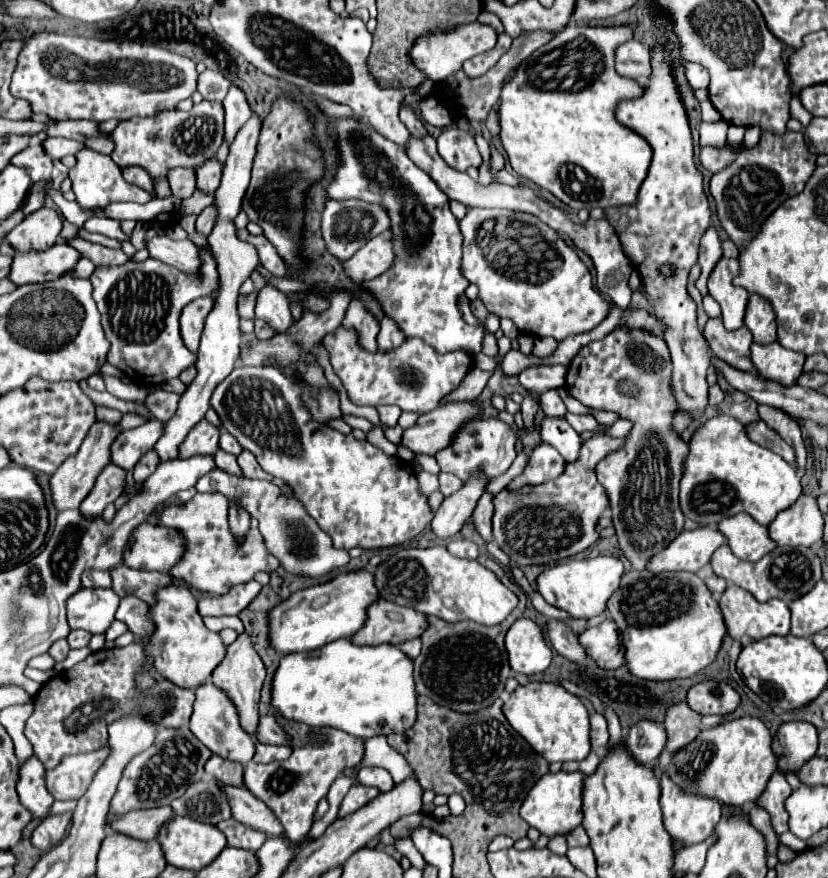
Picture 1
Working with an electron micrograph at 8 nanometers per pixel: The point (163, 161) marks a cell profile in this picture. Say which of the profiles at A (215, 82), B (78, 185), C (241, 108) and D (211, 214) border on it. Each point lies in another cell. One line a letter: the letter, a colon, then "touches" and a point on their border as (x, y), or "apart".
A: touches (213, 100)
B: touches (114, 162)
C: touches (224, 120)
D: apart

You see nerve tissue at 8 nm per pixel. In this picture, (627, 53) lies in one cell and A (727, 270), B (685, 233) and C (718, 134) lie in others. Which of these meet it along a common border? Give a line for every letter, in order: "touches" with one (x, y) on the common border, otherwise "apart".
A: apart
B: touches (651, 66)
C: apart

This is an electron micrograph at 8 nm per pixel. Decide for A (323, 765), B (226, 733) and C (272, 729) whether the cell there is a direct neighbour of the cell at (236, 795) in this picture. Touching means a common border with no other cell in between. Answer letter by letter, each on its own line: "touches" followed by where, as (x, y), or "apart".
A: touches (266, 806)
B: apart
C: apart

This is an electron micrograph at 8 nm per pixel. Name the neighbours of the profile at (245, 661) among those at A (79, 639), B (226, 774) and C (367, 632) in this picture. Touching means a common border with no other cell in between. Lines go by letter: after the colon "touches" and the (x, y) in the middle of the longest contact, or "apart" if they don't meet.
A: apart
B: apart
C: apart

